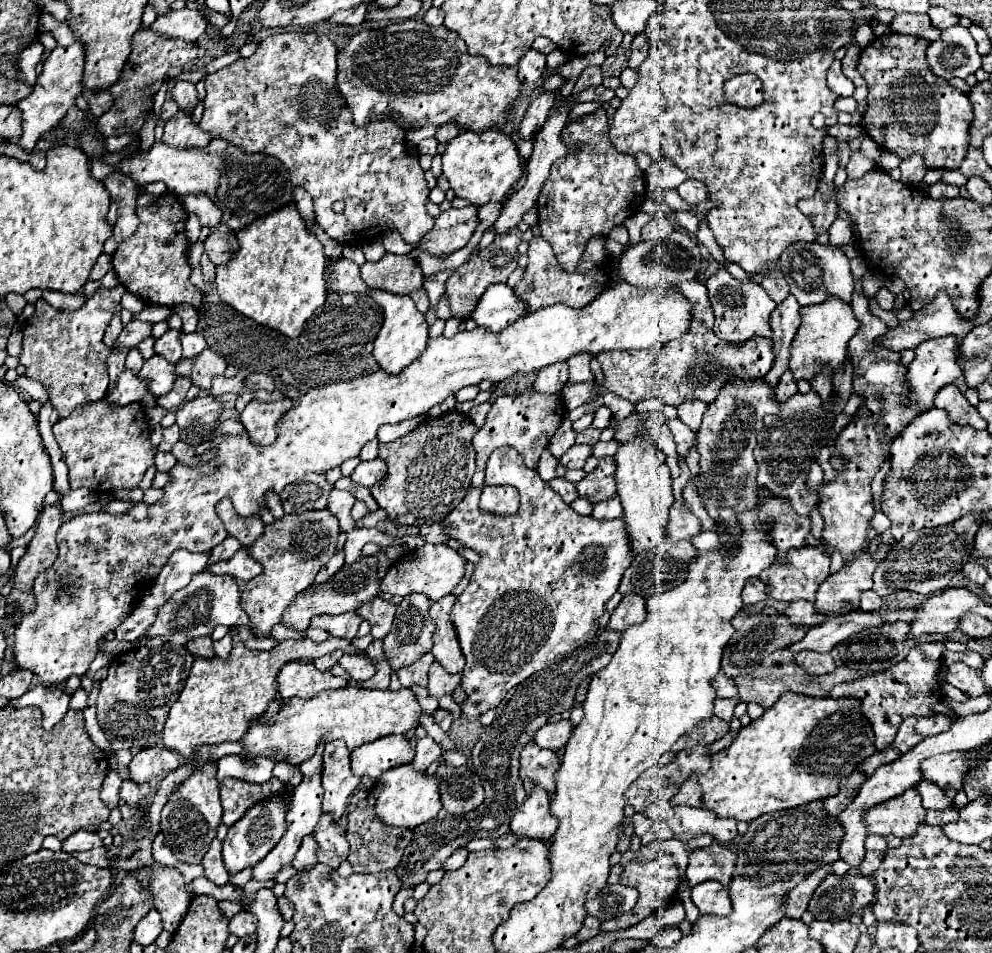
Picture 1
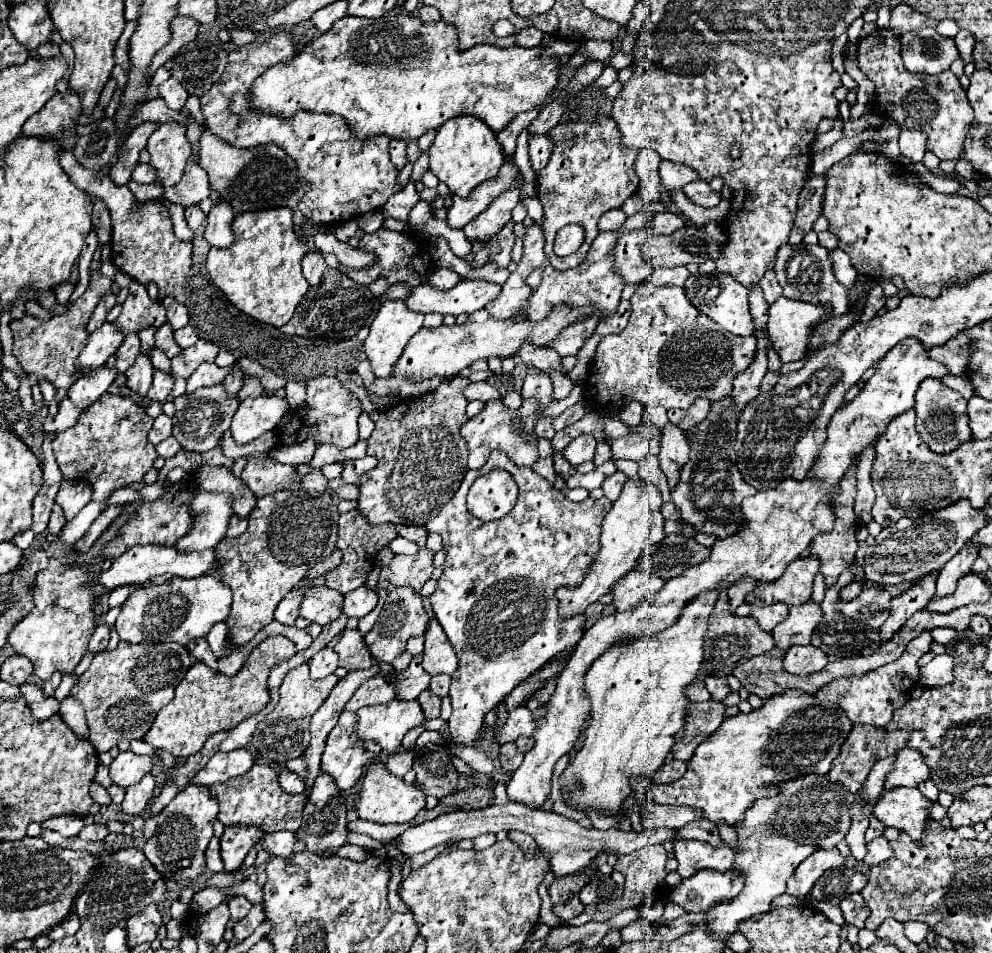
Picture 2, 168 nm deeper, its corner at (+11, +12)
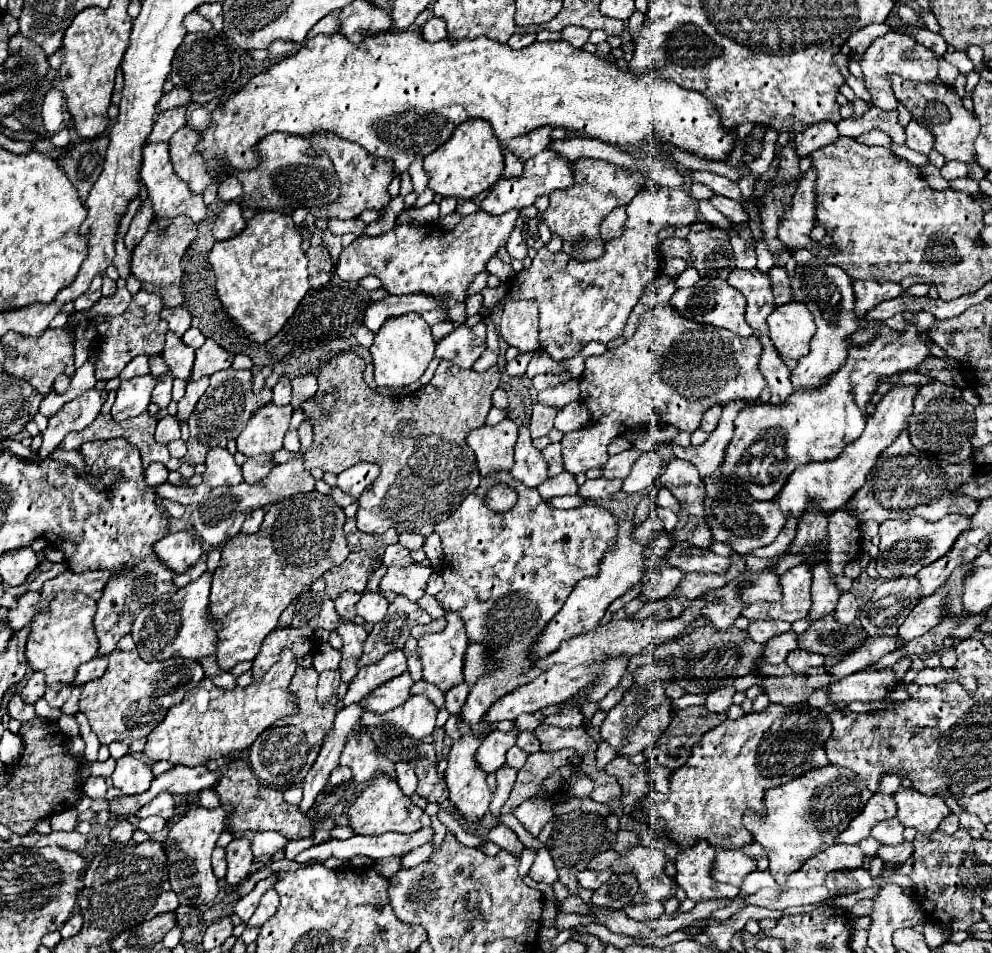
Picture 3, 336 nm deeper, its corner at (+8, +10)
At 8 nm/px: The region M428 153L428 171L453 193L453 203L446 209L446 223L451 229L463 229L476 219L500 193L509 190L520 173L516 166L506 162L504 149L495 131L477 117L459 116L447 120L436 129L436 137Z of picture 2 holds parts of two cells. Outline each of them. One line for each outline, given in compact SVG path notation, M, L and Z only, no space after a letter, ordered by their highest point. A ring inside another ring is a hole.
M459 116L438 127L428 153L428 171L431 171L438 181L443 181L451 193L458 197L468 197L481 183L497 177L506 162L498 135L484 121L472 116Z
M505 162L497 177L489 179L489 182L481 183L468 197L458 197L458 195L453 194L453 203L446 209L448 227L463 229L472 219L476 219L477 215L485 211L500 193L509 190L518 173L520 171L516 166Z

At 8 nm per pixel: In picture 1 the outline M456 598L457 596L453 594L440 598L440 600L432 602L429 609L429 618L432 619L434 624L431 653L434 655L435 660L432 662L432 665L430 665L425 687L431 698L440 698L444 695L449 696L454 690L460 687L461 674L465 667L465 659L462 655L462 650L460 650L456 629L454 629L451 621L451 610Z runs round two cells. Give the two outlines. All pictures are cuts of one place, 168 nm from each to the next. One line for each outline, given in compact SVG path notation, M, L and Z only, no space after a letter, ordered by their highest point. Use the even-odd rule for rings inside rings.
M453 594L440 598L432 602L429 609L429 618L434 624L431 653L435 661L449 674L462 674L465 667L456 629L451 621L451 610L456 598Z
M435 660L430 665L426 689L431 698L449 696L460 687L461 674L449 674Z

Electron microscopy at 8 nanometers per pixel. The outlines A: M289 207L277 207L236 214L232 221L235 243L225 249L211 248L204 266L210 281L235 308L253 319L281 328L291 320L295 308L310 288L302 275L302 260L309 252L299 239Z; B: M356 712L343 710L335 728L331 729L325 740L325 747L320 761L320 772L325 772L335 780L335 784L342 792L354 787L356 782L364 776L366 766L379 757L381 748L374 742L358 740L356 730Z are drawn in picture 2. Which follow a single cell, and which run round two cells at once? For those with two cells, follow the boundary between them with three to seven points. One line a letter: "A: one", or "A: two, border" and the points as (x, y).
A: one
B: one

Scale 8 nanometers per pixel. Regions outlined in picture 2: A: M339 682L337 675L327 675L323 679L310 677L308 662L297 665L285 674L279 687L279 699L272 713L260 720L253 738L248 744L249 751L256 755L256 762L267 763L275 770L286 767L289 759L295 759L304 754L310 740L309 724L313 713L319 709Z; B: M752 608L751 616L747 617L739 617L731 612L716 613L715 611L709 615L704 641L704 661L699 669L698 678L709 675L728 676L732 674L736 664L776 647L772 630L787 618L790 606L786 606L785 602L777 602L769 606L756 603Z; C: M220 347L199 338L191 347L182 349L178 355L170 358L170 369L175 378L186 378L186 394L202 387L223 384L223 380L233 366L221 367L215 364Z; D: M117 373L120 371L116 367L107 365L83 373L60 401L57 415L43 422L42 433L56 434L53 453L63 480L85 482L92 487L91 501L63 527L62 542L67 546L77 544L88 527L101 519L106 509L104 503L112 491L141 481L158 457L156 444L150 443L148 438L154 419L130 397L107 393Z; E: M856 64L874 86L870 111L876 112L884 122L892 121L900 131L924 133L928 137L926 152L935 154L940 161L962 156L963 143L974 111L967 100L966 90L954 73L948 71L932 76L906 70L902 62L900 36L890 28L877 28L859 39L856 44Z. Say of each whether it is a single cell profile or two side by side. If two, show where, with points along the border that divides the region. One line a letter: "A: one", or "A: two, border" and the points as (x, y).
A: one
B: two, border (751, 616), (762, 630), (771, 632)
C: two, border (214, 362), (203, 362), (186, 378)
D: two, border (106, 392), (89, 404), (78, 415), (76, 421), (71, 426), (60, 430), (56, 434)
E: one

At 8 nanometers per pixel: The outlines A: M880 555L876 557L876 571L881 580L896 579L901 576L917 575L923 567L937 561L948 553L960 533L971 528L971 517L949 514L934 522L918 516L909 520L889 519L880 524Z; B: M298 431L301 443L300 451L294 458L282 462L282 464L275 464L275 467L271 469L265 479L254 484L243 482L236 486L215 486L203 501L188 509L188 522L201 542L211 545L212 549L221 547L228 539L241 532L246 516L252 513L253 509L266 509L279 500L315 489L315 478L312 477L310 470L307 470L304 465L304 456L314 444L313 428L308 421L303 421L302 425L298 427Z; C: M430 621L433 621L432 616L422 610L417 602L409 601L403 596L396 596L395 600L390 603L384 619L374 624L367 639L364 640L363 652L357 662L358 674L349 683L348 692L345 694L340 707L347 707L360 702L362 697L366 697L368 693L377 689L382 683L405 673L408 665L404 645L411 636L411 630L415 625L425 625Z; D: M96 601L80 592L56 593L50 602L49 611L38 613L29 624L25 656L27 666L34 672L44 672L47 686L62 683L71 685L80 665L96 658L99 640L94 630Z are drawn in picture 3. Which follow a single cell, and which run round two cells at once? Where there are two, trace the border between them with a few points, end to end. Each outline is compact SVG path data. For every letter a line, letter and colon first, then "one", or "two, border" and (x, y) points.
A: one
B: one
C: two, border (403, 648), (391, 650), (378, 660), (359, 668)
D: one

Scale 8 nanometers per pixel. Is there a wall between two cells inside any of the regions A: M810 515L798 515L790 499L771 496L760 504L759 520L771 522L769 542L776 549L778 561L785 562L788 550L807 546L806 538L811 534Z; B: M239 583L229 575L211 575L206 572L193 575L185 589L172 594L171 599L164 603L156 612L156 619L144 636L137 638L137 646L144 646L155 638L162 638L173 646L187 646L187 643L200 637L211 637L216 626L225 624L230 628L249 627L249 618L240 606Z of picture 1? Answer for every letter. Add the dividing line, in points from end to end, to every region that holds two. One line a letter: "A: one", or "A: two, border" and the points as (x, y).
A: one
B: one

